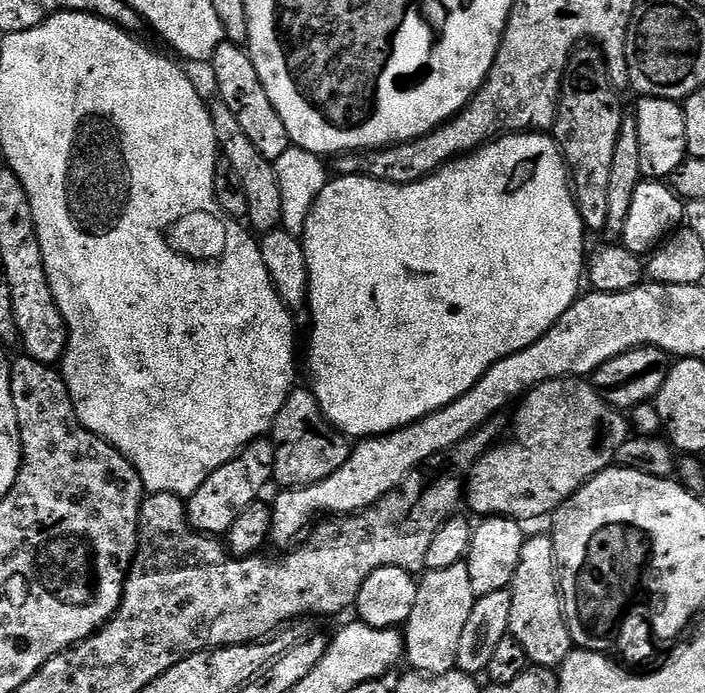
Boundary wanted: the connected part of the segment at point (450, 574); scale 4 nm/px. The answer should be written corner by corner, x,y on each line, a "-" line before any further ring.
467,563
446,566
446,570
425,571
417,583
418,598
414,598
414,610
410,610
410,618
402,626
404,638
404,655
406,664
416,674
427,677
441,676
456,668
458,658
458,638
462,638
462,629
466,626
466,618
470,618
470,610
474,610
477,597
470,586
470,570

